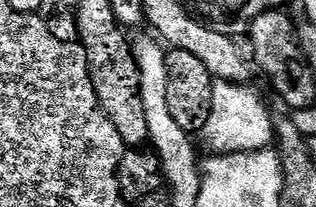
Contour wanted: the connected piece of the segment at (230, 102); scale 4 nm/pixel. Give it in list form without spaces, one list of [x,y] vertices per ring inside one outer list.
[[[215,82],[212,89],[212,111],[206,121],[202,138],[208,142],[208,151],[222,155],[241,155],[247,151],[262,151],[274,143],[274,115],[251,91],[251,86],[239,83]]]

